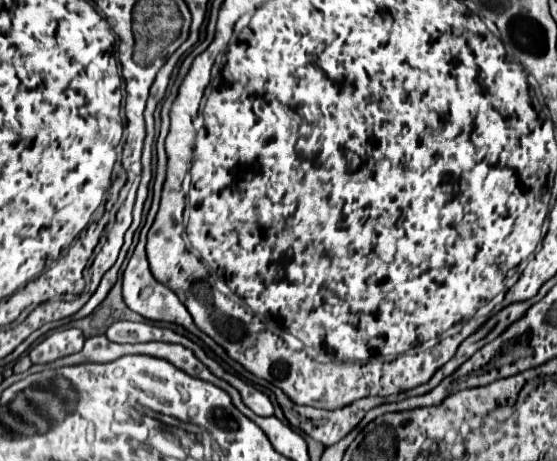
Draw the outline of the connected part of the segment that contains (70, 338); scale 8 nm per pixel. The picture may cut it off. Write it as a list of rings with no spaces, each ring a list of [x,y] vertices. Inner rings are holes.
[[[58,329],[50,333],[42,343],[30,351],[32,363],[52,363],[60,357],[78,353],[84,345],[84,335],[80,329]]]

